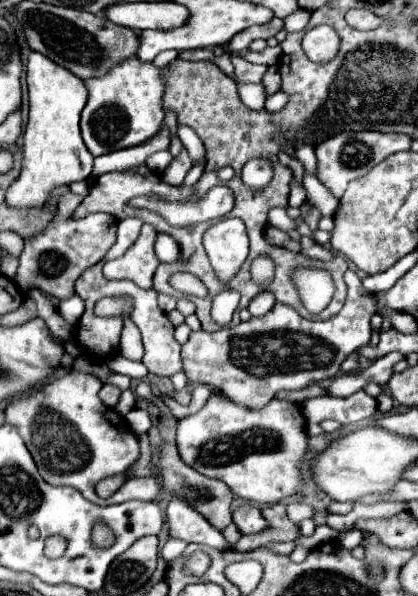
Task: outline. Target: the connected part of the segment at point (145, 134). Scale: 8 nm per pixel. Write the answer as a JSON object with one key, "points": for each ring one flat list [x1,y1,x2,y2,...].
{"points":[[134,56,110,70,110,76,86,80,86,86,88,102,82,110,80,128,84,144,92,156,142,144,160,130,164,120,162,98,166,90,166,76,162,68,154,66,152,62,140,62]]}

